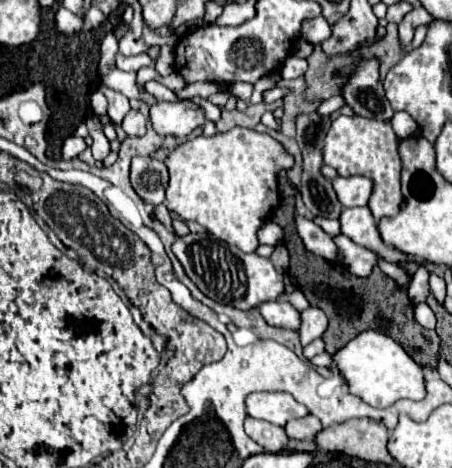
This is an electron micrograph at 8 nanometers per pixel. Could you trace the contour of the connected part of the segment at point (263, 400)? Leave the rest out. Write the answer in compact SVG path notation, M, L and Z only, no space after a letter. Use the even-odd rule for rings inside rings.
M251 393L245 399L247 415L269 421L273 425L285 425L291 419L305 417L309 411L297 403L289 393Z

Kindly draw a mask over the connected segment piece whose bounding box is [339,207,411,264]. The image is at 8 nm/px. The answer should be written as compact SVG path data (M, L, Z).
M349 207L343 209L339 215L339 223L341 223L341 233L347 235L349 239L353 239L357 245L367 247L371 251L377 251L380 257L383 257L390 263L399 263L401 261L411 261L401 252L389 249L389 246L383 245L379 231L377 231L377 221L373 219L371 211L367 207Z

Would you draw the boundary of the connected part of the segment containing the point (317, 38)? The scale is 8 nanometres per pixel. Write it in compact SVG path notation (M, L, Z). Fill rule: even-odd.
M323 15L321 17L315 17L315 19L303 21L303 37L309 43L321 43L329 35L331 35L331 29L329 29L329 23L327 23L327 19Z

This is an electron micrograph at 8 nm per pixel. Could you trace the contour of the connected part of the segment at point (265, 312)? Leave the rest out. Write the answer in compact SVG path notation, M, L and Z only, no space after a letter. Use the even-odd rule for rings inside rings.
M267 301L257 307L261 317L267 325L279 327L279 329L299 329L299 311L293 309L289 303L277 303Z

